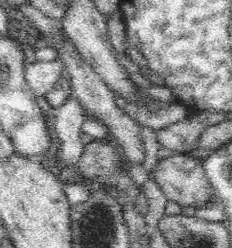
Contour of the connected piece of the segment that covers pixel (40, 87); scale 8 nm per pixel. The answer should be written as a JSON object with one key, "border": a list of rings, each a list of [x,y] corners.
{"border":[[[59,59],[55,62],[35,62],[25,68],[25,79],[36,98],[46,98],[63,72],[64,67]]]}

